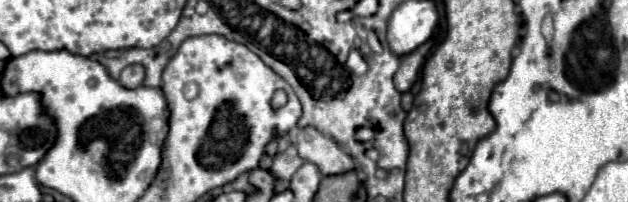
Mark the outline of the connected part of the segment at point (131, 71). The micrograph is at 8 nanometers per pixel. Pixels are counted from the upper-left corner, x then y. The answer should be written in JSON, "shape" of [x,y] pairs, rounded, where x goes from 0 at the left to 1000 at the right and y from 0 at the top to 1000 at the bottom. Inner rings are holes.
{"shape":[[[213,317],[213,327],[204,327],[194,347],[188,406],[197,426],[197,436],[223,436],[226,406],[229,406],[229,337]]]}

